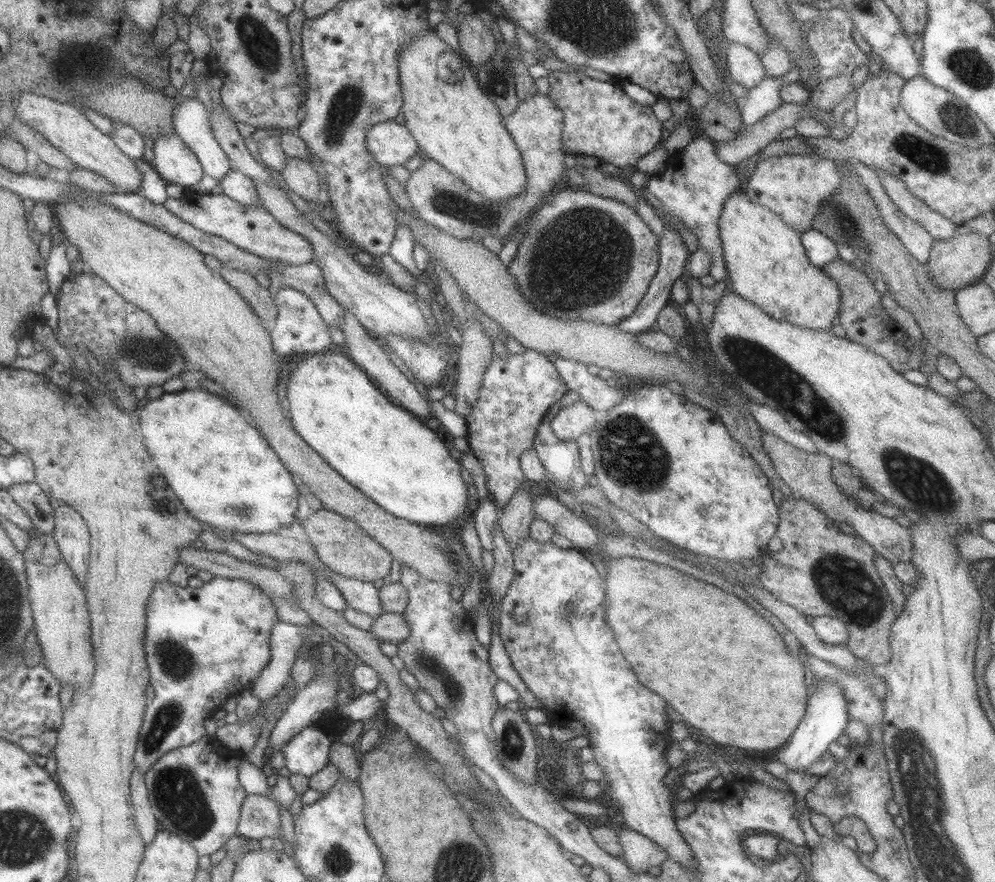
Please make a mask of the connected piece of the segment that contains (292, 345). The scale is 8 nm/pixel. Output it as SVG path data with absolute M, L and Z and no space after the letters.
M281 287L277 291L274 303L278 316L269 329L269 339L271 339L271 349L277 356L287 357L299 352L329 351L329 348L333 348L334 344L331 343L327 331L328 326L321 320L316 306L308 296L294 288Z

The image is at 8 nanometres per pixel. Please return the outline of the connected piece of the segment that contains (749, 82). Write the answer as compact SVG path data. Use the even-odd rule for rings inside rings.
M729 42L725 52L728 71L737 84L751 88L766 76L760 58L746 46Z

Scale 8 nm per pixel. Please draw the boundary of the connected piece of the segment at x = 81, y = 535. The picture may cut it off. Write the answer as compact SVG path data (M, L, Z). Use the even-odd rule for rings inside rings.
M60 503L54 510L54 527L50 535L54 538L63 562L69 567L70 572L75 577L75 581L79 582L79 585L84 587L85 590L85 578L90 553L90 534L81 515L69 505Z

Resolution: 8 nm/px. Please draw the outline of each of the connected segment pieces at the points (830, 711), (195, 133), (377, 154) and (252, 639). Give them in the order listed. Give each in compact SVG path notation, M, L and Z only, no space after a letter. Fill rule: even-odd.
M824 680L817 688L815 694L807 698L807 710L801 722L797 724L795 732L789 737L785 745L775 752L775 758L791 772L806 772L806 768L815 764L818 758L827 751L827 746L842 734L849 720L847 717L846 702L841 696L841 691L834 682ZM827 682L827 684L825 684Z
M178 96L178 100L171 112L173 133L193 152L204 175L218 183L233 167L213 137L207 110L195 98Z
M393 121L373 125L373 127L365 133L365 148L367 148L367 152L372 154L371 158L385 168L403 165L413 155L419 154L416 141L407 131L407 128L405 128L404 125L395 124Z
M213 576L211 580L204 582L201 588L181 588L181 586L172 585L169 581L157 581L157 584L151 588L147 606L145 608L145 631L143 633L143 653L146 655L146 664L149 675L148 684L153 687L154 697L146 703L143 723L139 730L137 746L134 750L133 760L135 769L144 772L167 751L172 748L187 746L202 736L206 736L203 721L213 716L219 711L227 698L236 696L238 693L247 691L250 688L250 682L259 674L259 671L267 665L269 661L269 633L271 626L279 622L279 617L275 615L275 607L271 605L271 599L258 588L255 588L249 581L239 580L239 578L223 578Z

